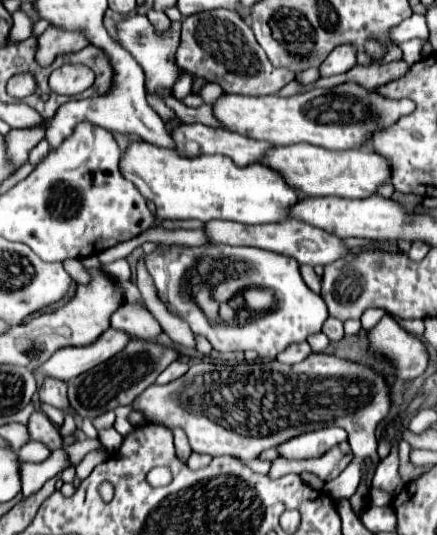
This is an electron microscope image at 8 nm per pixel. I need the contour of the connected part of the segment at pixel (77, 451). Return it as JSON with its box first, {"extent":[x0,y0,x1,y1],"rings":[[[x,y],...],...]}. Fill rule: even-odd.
{"extent":[64,439,102,465],"rings":[[[90,439],[90,441],[76,441],[74,445],[64,447],[64,449],[70,453],[70,463],[76,465],[78,461],[82,461],[82,457],[84,457],[88,451],[96,451],[96,449],[100,449],[100,447],[102,447],[100,439]]]}

